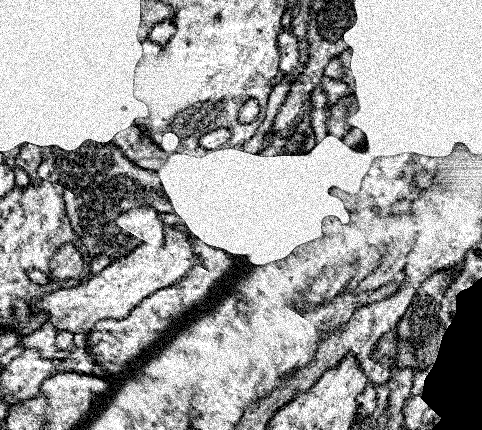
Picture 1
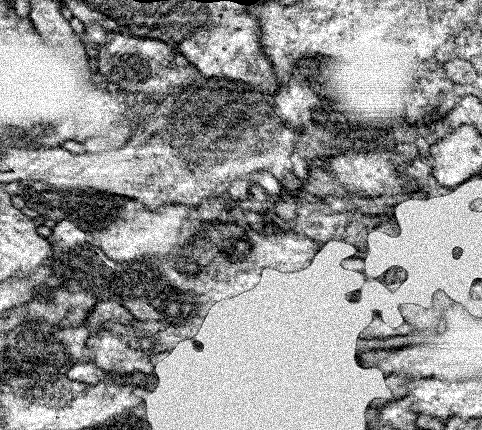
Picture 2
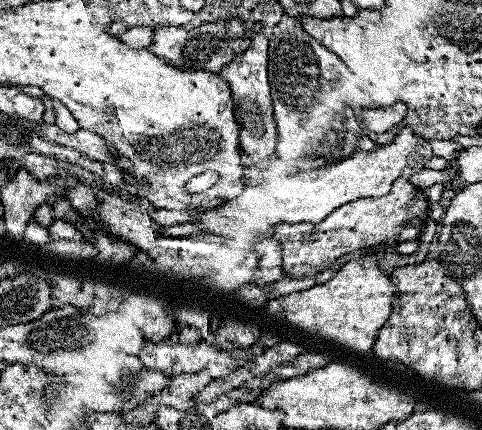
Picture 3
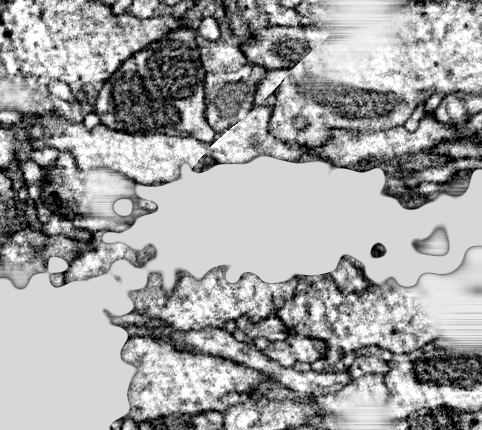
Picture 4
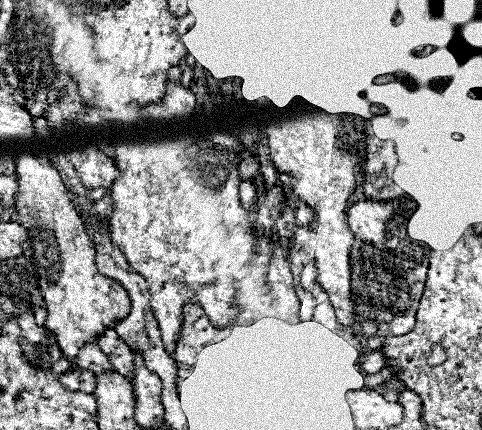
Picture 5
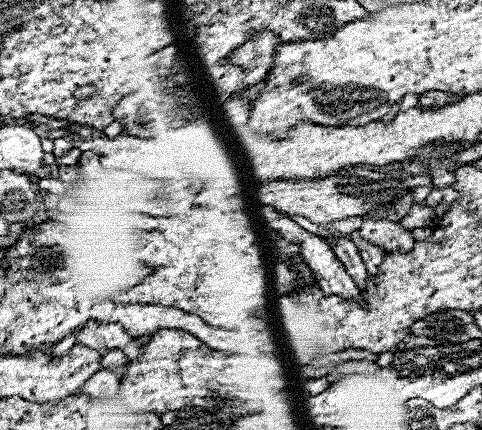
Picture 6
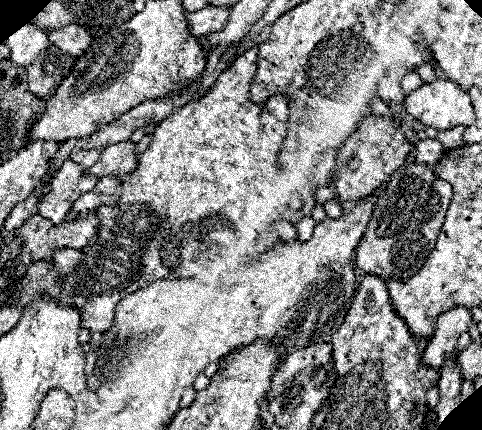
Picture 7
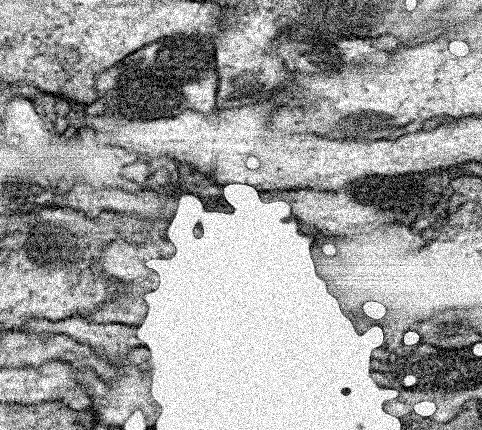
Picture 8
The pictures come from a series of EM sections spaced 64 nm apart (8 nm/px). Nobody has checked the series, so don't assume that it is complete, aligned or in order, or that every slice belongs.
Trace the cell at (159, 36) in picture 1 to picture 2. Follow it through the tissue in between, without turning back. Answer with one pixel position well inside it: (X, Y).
(96, 35)

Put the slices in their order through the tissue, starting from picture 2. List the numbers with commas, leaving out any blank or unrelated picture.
2, 7, 5, 8, 6, 4, 3, 1

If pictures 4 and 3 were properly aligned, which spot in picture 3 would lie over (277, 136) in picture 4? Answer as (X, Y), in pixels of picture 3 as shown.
(228, 193)

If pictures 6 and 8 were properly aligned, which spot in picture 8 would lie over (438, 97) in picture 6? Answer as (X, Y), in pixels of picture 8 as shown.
(448, 121)

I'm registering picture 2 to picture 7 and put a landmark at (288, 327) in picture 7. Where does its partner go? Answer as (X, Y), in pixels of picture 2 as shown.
(186, 119)

